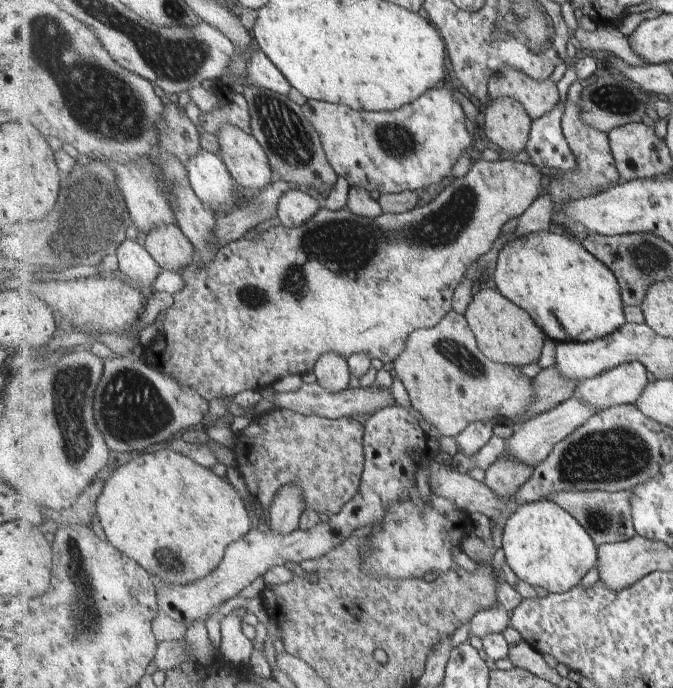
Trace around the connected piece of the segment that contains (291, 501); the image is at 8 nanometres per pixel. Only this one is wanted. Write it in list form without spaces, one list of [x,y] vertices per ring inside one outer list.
[[[285,486],[279,496],[275,498],[270,508],[270,530],[279,534],[291,534],[299,529],[303,514],[307,512],[303,488],[299,486]]]

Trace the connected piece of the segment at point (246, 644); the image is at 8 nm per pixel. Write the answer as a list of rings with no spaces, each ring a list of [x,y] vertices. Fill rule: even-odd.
[[[229,614],[219,619],[222,632],[222,645],[220,653],[227,658],[227,662],[233,665],[247,668],[251,654],[253,654],[253,642],[243,634],[241,616]]]

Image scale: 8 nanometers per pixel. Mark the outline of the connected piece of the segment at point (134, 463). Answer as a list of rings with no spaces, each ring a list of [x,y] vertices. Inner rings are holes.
[[[167,447],[147,454],[139,452],[129,462],[121,461],[120,467],[106,478],[96,511],[108,542],[137,560],[151,575],[180,584],[191,584],[214,572],[222,564],[227,548],[252,530],[247,508],[229,480]]]

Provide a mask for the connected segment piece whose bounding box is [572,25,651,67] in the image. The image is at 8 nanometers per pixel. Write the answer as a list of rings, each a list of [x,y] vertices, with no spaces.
[[[597,26],[593,32],[587,32],[579,27],[572,34],[579,42],[580,48],[589,49],[598,54],[610,53],[619,56],[622,63],[631,66],[645,67],[651,64],[645,62],[633,54],[628,36],[624,36],[617,26]]]

